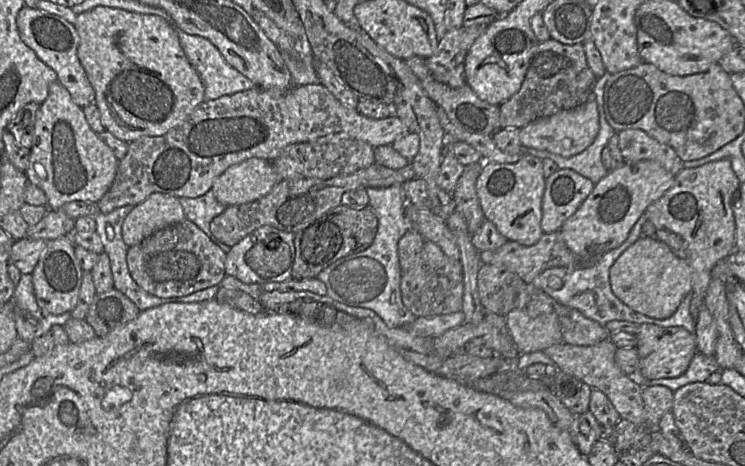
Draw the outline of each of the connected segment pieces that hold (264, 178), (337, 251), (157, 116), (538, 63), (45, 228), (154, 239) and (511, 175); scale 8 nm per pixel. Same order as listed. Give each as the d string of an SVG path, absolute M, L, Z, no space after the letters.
M250 158L227 168L210 191L220 203L233 206L264 197L279 182L271 161Z
M340 204L330 209L313 223L295 233L290 278L303 280L317 277L323 269L335 261L367 249L373 243L377 230L378 218L369 205L354 209Z
M97 6L89 11L76 16L75 28L79 35L78 58L84 67L88 79L95 90L94 103L98 107L101 115L101 122L105 130L113 134L116 138L131 143L144 136L162 136L169 131L179 127L192 112L204 101L204 84L186 57L175 27L170 21L160 16L130 12L119 8Z
M549 39L532 50L529 67L520 90L500 107L500 129L522 129L530 123L561 111L574 109L593 99L597 77L590 69L583 43L562 44Z
M61 209L49 210L34 226L29 226L26 236L33 239L54 240L63 236L72 236L75 219Z
M187 218L129 247L126 260L133 280L146 292L161 298L186 296L219 285L226 275L226 253Z
M523 155L516 163L485 162L476 182L476 192L485 219L492 222L501 235L509 241L531 246L544 234L541 219L545 184L542 160Z

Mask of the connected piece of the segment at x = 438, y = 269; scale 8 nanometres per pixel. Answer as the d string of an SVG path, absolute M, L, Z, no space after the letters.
M425 240L413 266L401 277L401 298L404 306L416 317L452 314L461 311L463 295L461 261L449 258L438 245Z

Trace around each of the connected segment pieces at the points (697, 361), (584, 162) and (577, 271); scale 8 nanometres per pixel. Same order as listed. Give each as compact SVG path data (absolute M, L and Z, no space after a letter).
M696 353L687 371L675 378L659 378L651 381L642 381L643 386L664 385L672 391L694 382L705 382L709 376L722 370L715 358L715 355L704 355Z
M600 116L600 130L594 142L580 154L565 158L544 150L523 148L525 152L553 160L559 169L571 169L597 184L608 174L601 161L602 150L608 145L611 136L616 131L608 124L605 116Z
M643 214L631 229L627 239L617 248L604 253L594 266L554 267L545 270L542 274L538 275L532 281L532 284L529 285L542 290L560 304L579 310L586 317L600 323L603 326L613 320L624 320L637 323L639 325L643 323L651 323L661 327L683 327L689 332L694 332L696 319L692 316L690 311L692 293L687 294L683 298L678 309L672 316L658 319L634 311L617 298L611 289L610 268L620 255L641 237L642 227L646 221L647 217Z

